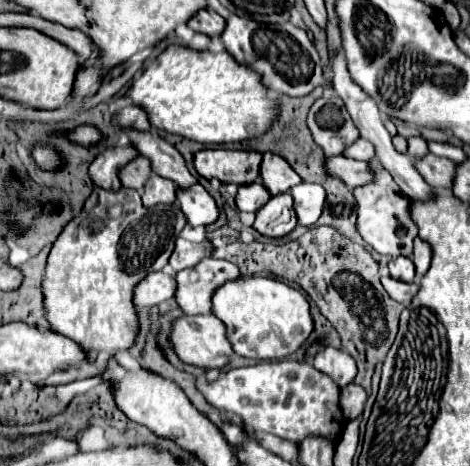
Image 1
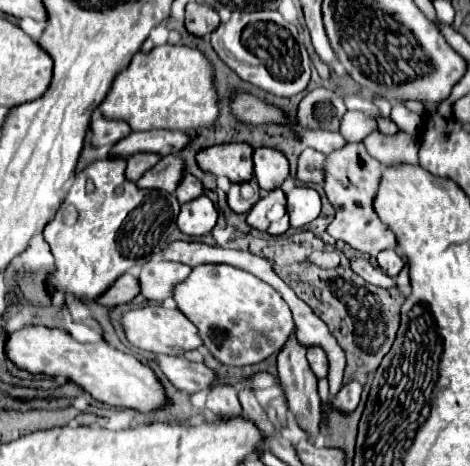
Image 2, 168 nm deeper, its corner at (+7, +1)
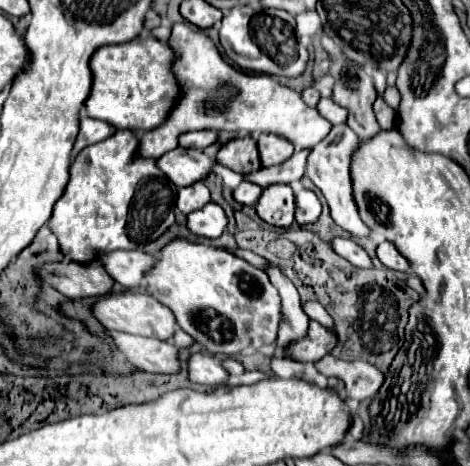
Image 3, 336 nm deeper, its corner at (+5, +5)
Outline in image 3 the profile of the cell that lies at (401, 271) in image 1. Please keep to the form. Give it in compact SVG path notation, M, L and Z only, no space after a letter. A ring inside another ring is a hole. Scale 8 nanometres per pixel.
M382 242L382 244L378 246L378 260L380 260L384 266L388 266L388 268L392 268L392 270L398 270L398 272L408 272L408 270L410 270L408 260L396 250L396 246L394 246L392 242Z

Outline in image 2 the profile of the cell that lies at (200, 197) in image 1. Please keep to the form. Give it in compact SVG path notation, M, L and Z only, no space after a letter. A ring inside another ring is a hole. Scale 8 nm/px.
M198 196L180 206L180 214L176 218L180 232L186 236L202 236L214 228L218 220L218 210L210 202L208 196Z

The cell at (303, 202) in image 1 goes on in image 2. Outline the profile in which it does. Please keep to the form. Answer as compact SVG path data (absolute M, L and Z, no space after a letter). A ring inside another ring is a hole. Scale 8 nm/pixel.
M294 186L286 192L288 216L292 228L310 224L320 214L320 194L310 186Z

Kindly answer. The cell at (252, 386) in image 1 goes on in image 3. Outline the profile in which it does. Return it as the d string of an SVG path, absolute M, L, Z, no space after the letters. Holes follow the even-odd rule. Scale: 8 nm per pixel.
M106 330L116 348L128 358L130 364L148 372L178 372L178 352L176 346L158 338L132 336L116 330Z

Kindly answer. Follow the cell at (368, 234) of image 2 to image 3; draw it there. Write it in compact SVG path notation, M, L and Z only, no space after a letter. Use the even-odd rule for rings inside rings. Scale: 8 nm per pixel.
M346 124L332 126L328 136L310 148L308 164L306 164L306 176L324 194L334 222L338 226L342 226L344 230L348 230L352 236L366 238L370 234L370 230L366 228L366 224L362 224L362 220L358 216L358 208L354 204L354 198L350 196L350 156L352 156L354 148L358 148L358 136L354 136L354 132Z

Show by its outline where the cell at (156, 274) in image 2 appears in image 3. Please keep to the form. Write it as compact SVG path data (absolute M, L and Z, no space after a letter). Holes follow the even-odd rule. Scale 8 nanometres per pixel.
M112 250L100 252L96 260L104 266L104 270L124 288L136 288L144 282L144 272L154 264L150 254L140 250Z

